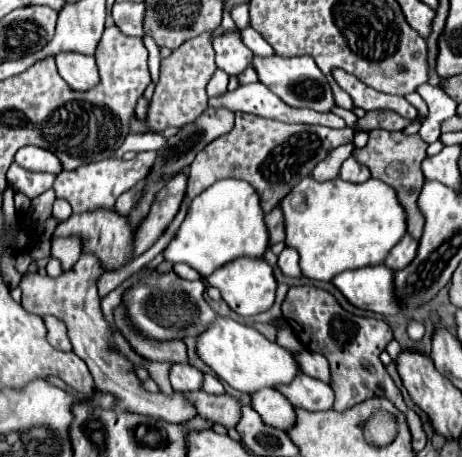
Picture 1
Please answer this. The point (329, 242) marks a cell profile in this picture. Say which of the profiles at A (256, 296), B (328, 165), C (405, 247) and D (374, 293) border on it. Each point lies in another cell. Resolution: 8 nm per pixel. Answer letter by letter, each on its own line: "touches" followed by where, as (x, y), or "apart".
A: apart
B: touches (322, 181)
C: touches (393, 247)
D: touches (355, 268)

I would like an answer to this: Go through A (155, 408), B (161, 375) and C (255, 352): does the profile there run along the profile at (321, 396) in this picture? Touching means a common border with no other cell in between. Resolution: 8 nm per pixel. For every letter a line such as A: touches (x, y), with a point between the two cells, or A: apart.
A: apart
B: apart
C: touches (290, 382)

